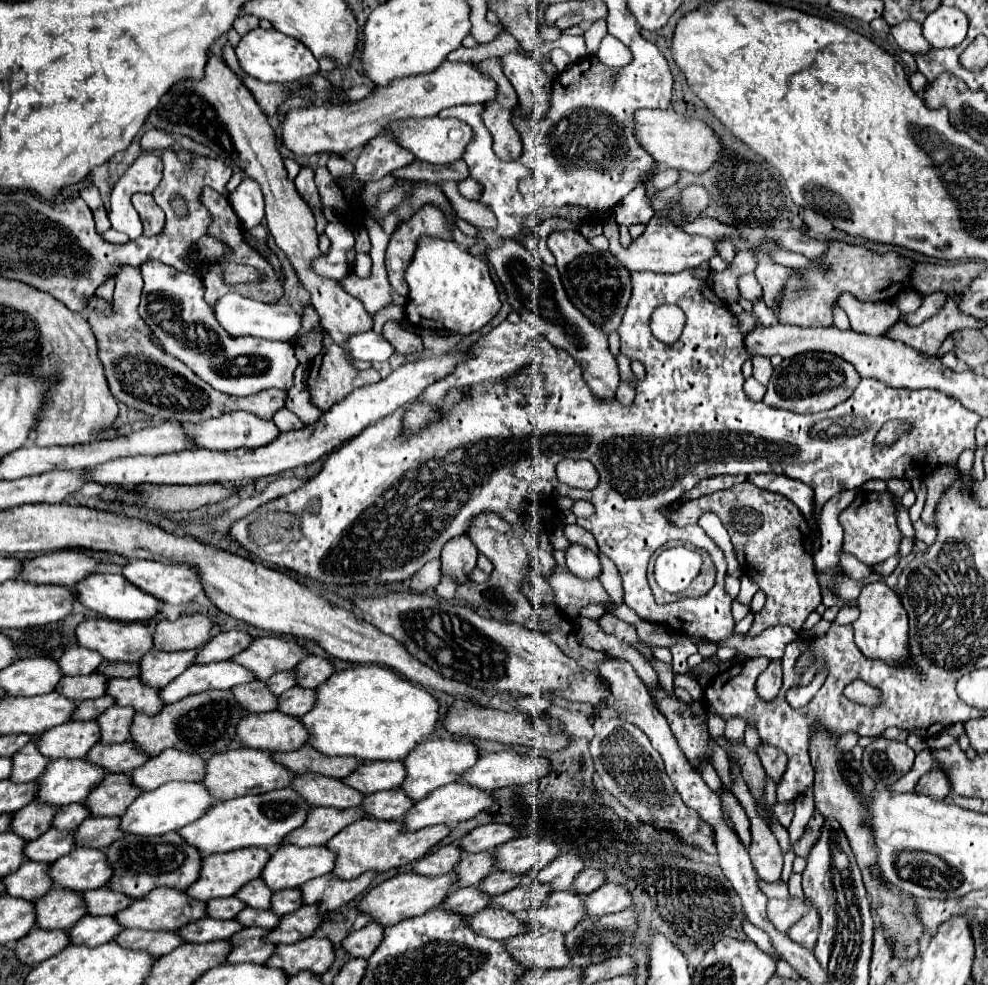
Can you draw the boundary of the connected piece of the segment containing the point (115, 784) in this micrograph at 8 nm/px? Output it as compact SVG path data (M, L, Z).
M111 773L105 775L97 787L93 787L83 805L89 809L91 817L121 817L139 793L141 791L131 785L129 775Z

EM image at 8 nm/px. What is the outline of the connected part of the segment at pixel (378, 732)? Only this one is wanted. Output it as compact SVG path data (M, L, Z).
M357 665L339 673L333 673L327 681L315 687L317 703L309 713L305 713L299 721L305 725L309 739L307 745L317 749L323 755L351 755L359 761L397 761L403 759L413 747L431 737L437 719L439 719L439 703L429 691L413 685L399 673L379 667L379 665Z

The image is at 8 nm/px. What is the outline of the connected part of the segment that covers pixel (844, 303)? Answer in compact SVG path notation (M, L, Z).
M841 293L837 303L849 315L851 329L857 333L867 333L867 335L881 335L885 329L889 329L891 319L897 321L901 313L895 301L861 303L851 293Z

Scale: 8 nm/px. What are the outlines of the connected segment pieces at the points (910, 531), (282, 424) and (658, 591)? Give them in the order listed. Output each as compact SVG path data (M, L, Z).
M901 505L901 509L899 509L899 529L901 529L903 537L915 539L915 529L913 529L913 525L911 525L911 521L909 521L909 515L907 515L907 509L905 509L903 505Z
M287 409L277 411L275 417L273 417L273 421L275 421L275 425L277 425L281 431L291 431L291 429L299 429L299 427L303 427L303 423L299 421L299 417L293 415L293 413L287 411Z
M657 550L651 557L648 563L647 569L647 578L651 590L653 592L654 598L656 602L661 605L665 605L665 603L671 603L671 601L675 601L675 599L679 599L679 595L671 595L671 593L667 593L667 591L663 591L656 583L654 578L654 565L657 557L661 554L662 550Z

